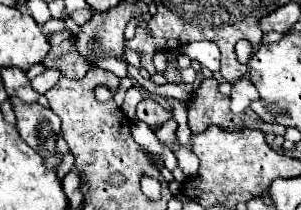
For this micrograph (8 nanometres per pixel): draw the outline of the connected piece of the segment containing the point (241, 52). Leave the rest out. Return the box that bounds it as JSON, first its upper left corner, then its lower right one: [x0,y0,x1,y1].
[235,40,254,64]

